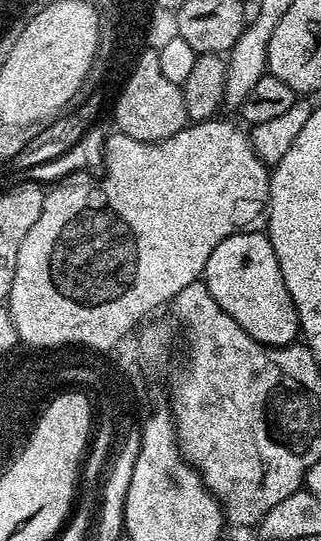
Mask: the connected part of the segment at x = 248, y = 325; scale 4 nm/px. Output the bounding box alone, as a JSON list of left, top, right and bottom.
[204,229,300,347]

